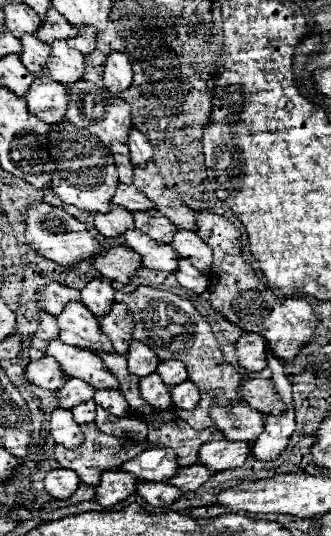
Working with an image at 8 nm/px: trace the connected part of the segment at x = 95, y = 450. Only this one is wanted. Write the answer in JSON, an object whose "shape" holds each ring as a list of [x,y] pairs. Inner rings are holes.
{"shape":[[[94,422],[90,424],[82,424],[82,432],[86,436],[84,444],[76,450],[68,450],[68,448],[62,448],[62,446],[56,446],[56,460],[60,464],[60,468],[70,468],[74,470],[80,480],[84,484],[90,484],[90,486],[98,486],[100,484],[100,476],[102,472],[108,472],[108,470],[118,470],[124,462],[132,460],[134,456],[138,456],[140,452],[144,452],[150,442],[148,440],[134,440],[130,436],[112,436],[112,434],[104,434],[98,430],[98,426]]]}

